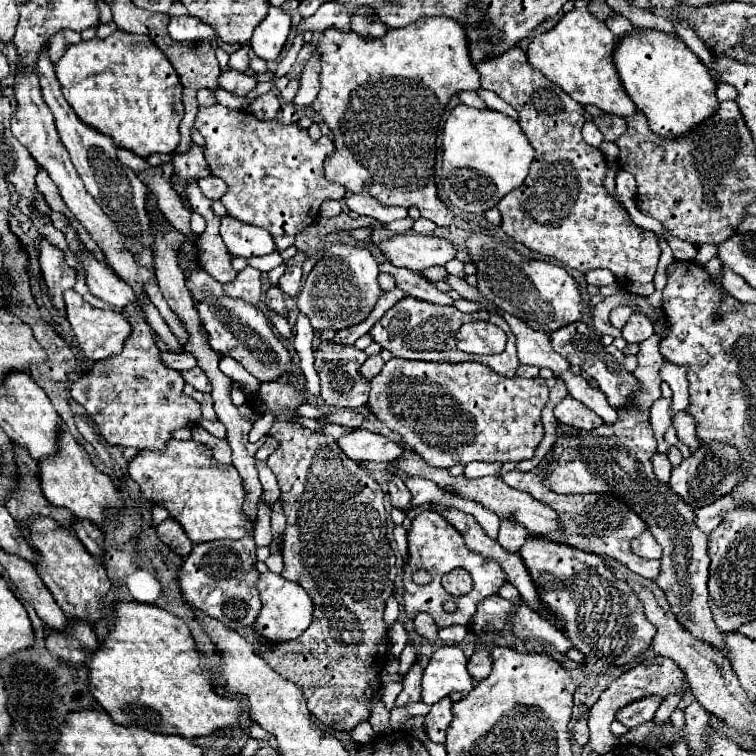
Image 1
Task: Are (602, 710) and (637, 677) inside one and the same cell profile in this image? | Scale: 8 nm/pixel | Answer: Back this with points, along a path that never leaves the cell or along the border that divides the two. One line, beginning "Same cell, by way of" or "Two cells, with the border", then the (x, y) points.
Same cell, by way of (617, 689)

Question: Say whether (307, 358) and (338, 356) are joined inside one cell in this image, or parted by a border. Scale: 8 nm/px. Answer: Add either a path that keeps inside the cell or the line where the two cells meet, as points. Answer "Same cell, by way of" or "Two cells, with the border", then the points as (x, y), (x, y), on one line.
Two cells, with the border (314, 352), (314, 366), (320, 377), (320, 397)

